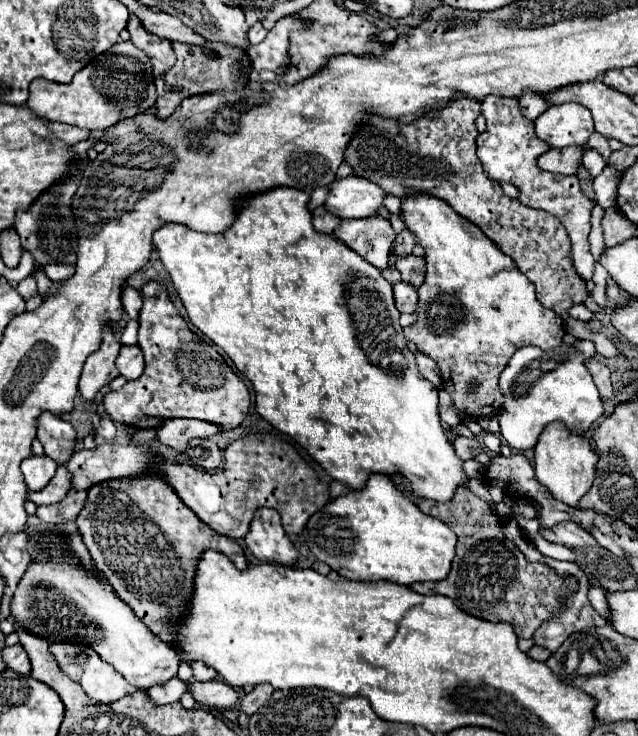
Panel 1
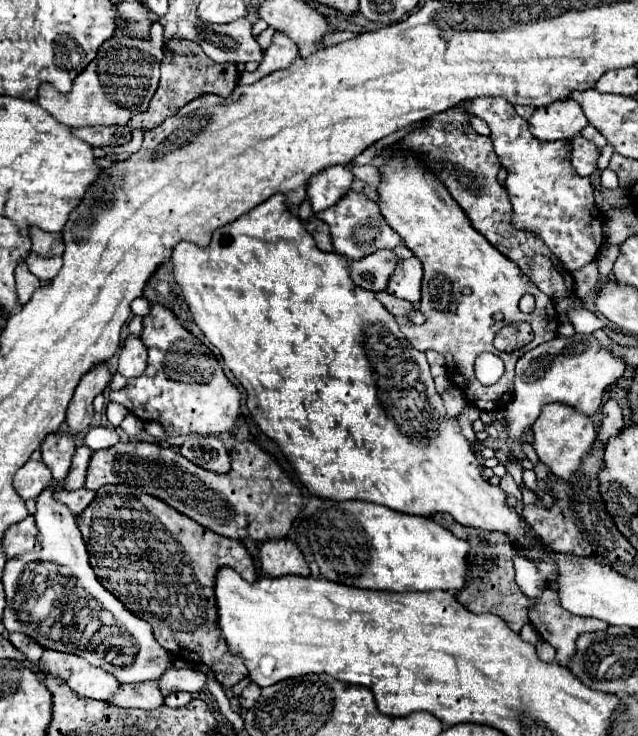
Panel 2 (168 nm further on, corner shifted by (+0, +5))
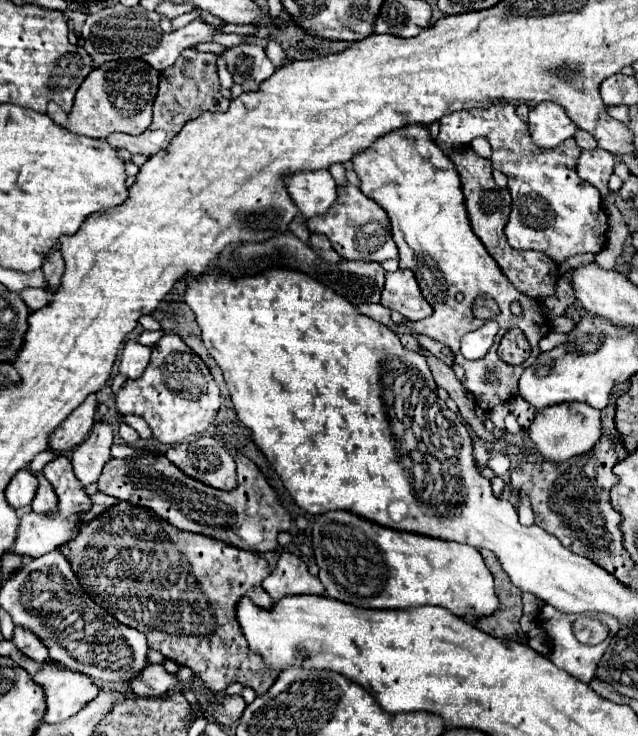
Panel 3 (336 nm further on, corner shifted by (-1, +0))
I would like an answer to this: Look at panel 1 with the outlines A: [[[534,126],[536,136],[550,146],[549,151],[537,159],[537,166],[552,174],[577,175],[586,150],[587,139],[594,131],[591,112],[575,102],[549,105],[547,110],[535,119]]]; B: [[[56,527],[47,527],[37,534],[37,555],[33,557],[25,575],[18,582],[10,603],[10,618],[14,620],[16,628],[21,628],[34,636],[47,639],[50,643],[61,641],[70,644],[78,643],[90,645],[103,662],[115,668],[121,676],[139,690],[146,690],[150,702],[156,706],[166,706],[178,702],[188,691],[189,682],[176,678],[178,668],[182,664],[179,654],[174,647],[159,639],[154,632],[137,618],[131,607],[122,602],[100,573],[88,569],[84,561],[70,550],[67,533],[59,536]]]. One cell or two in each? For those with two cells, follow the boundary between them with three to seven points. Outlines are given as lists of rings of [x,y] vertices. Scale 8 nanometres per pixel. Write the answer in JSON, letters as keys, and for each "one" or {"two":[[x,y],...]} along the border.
{"A":{"two":[[585,146],[573,144],[560,148],[550,148]]},"B":{"two":[[175,677],[171,677],[163,683],[150,686],[146,690]]}}

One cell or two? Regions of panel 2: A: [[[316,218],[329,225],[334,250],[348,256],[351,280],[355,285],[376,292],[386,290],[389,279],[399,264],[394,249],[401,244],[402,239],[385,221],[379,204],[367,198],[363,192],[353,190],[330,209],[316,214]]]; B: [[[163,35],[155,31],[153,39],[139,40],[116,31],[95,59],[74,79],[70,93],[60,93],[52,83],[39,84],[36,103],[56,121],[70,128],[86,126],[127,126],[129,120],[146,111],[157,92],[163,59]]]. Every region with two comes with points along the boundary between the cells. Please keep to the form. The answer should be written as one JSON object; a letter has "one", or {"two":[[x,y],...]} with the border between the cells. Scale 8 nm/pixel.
{"A":{"two":[[393,249],[379,248],[362,258],[350,260]]},"B":"one"}

